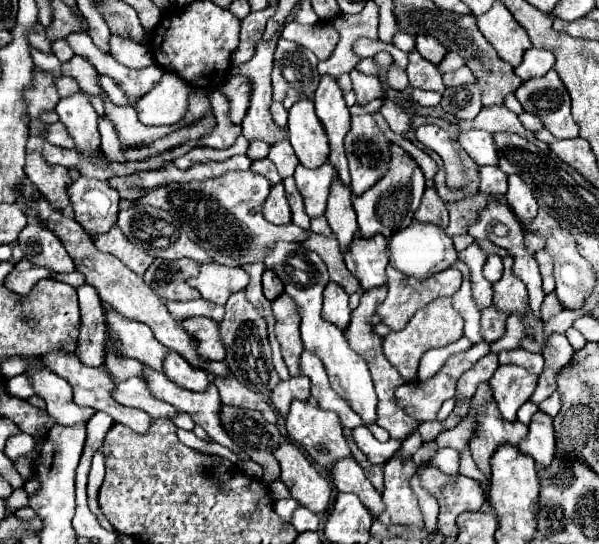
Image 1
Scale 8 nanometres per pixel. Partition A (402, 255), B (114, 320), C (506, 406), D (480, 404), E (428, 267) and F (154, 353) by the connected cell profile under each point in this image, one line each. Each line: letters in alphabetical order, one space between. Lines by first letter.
A E
B F
C
D

